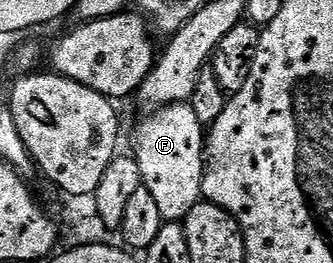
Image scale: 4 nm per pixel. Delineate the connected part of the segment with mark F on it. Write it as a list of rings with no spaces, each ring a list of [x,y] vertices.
[[[185,102],[151,112],[136,133],[134,156],[142,172],[143,188],[150,191],[166,223],[180,223],[202,199],[206,129]]]

